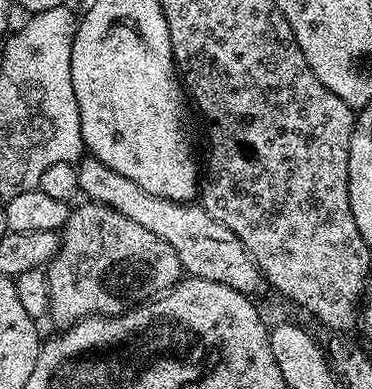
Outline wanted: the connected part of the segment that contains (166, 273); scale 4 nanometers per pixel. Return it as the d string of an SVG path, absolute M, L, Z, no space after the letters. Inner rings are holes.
M83 201L83 206L74 206L70 211L68 220L65 226L60 231L60 245L54 257L50 259L45 267L46 275L48 276L48 296L50 297L50 313L49 321L54 321L58 328L74 326L80 320L85 318L113 318L119 314L126 313L127 310L143 303L151 301L168 290L174 289L184 277L184 271L180 264L180 256L176 256L176 252L172 250L172 244L168 244L164 240L160 240L160 236L156 236L156 232L148 232L148 228L136 224L136 220L130 220L128 216L124 216L120 212L116 212L112 208L108 208L99 202Z

